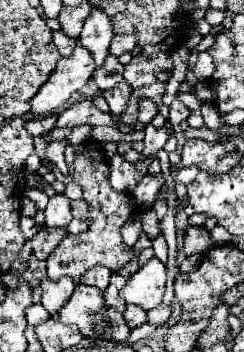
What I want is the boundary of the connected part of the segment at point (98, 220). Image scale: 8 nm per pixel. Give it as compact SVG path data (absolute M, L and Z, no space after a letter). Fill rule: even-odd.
M93 140L75 148L73 162L73 180L83 188L83 200L89 202L89 230L79 236L67 236L63 242L49 254L47 258L47 276L49 280L57 280L59 276L69 276L75 282L81 280L81 274L97 264L111 268L113 272L123 268L131 260L131 248L123 244L119 236L119 228L133 216L139 216L139 208L131 202L131 198L123 192L115 192L109 184L109 168L107 158L101 148L95 146Z

